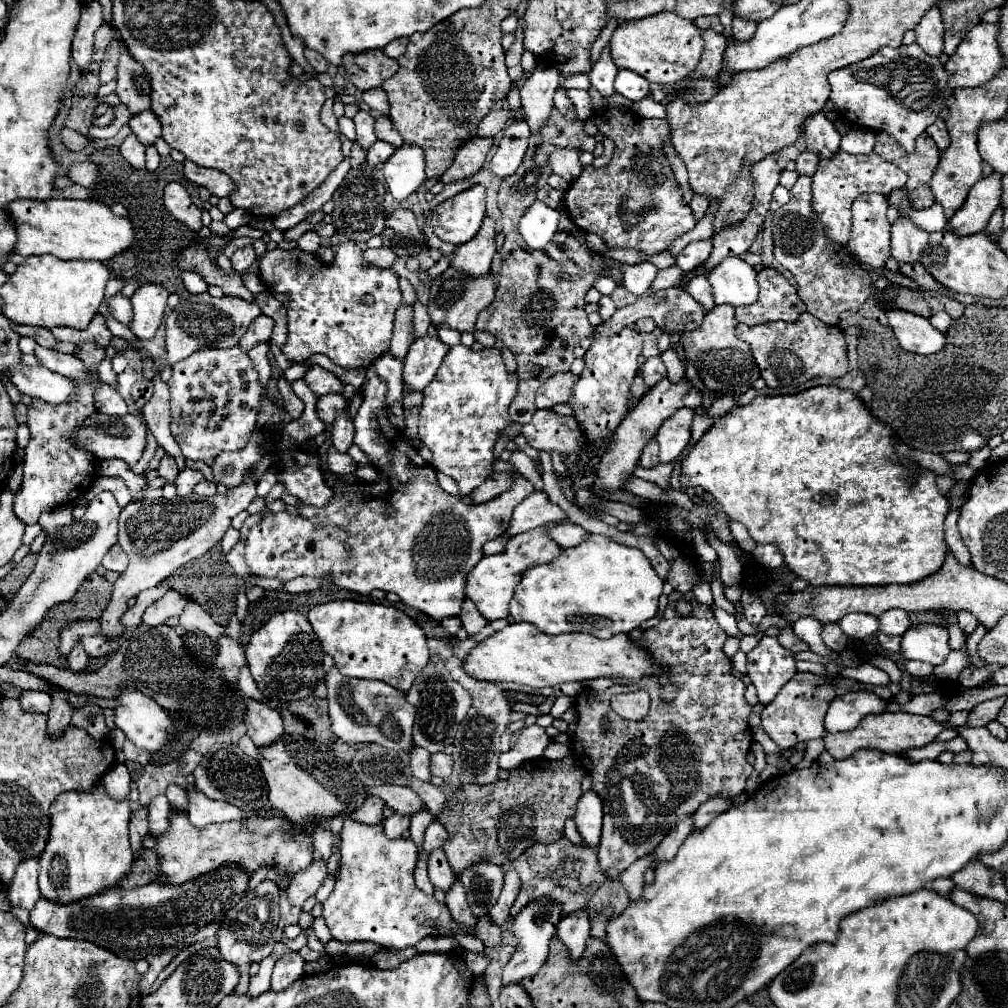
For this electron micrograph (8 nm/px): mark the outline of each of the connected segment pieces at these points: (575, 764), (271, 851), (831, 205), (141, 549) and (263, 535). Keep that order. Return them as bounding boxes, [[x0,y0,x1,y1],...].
[[440,755,584,873],[156,811,312,885],[812,151,906,245],[100,475,256,641],[246,511,350,581]]

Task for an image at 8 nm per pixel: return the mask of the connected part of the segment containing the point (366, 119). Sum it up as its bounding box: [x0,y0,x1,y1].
[354,111,378,151]

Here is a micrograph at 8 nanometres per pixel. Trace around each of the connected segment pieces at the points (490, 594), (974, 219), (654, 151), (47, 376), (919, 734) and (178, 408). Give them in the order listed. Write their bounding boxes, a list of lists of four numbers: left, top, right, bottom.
[[466,521,568,621],[950,173,1000,237],[566,107,696,255],[10,365,78,405],[824,713,946,759],[170,349,260,465]]

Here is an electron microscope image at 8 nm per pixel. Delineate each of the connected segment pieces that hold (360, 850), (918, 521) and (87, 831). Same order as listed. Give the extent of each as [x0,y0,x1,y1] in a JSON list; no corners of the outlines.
[[322,817,460,949],[680,385,950,587],[40,783,134,905]]

